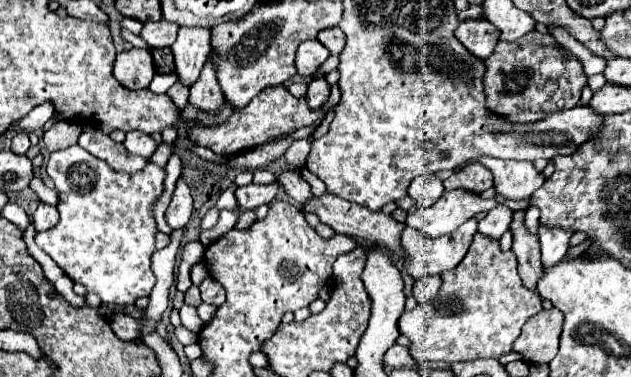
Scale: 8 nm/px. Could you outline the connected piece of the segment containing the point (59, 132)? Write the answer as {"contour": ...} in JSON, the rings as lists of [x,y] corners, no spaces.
{"contour":[[[57,122],[43,134],[43,146],[49,152],[63,150],[67,146],[77,144],[77,138],[81,134],[81,124],[77,122]]]}

